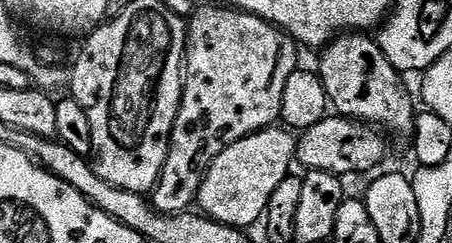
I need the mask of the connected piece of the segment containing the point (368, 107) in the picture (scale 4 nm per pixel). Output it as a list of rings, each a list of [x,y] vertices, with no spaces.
[[[361,31],[342,33],[320,50],[321,82],[327,87],[329,104],[342,117],[363,121],[393,133],[412,134],[415,108],[402,74],[383,55],[372,36]]]

